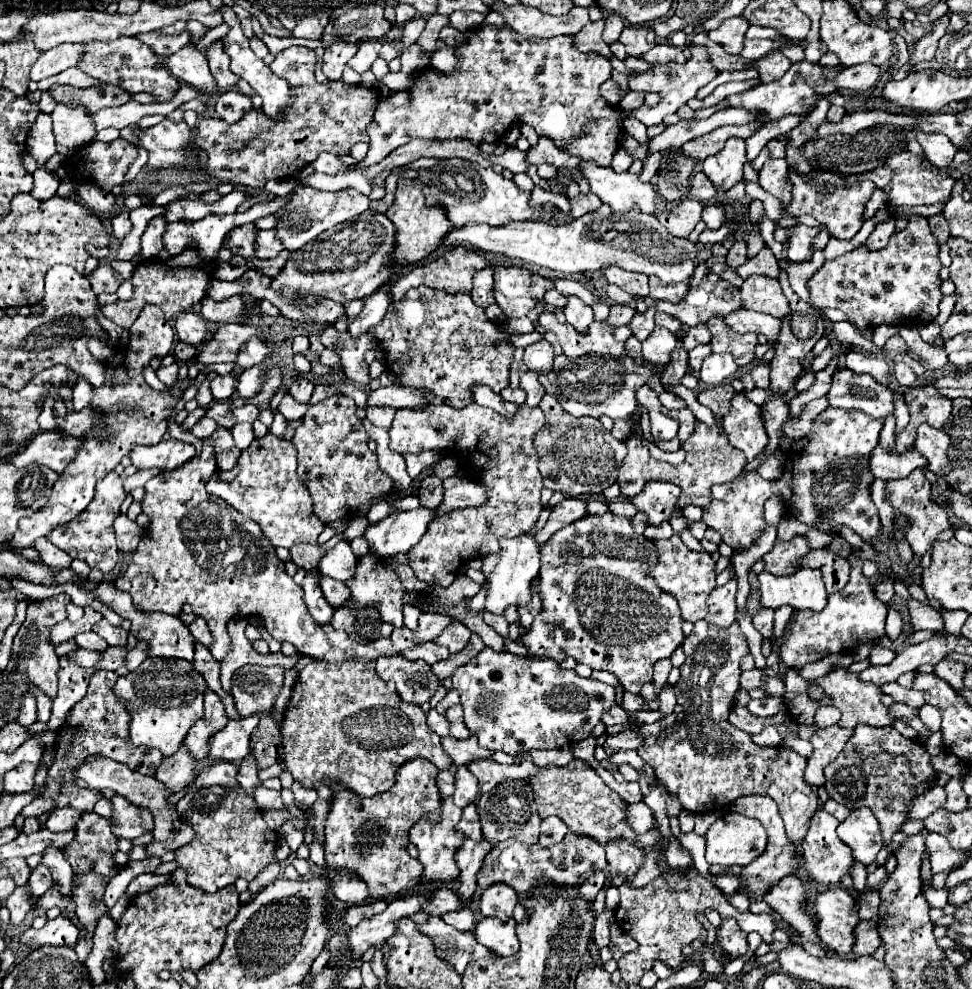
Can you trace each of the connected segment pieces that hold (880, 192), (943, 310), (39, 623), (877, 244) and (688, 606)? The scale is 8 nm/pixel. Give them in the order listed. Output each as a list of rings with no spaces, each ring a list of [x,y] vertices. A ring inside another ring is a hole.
[[[876,189],[874,191],[874,195],[870,197],[870,201],[868,201],[868,209],[866,209],[866,215],[864,215],[864,219],[868,219],[868,217],[872,217],[880,207],[884,207],[888,203],[888,199],[886,199],[886,193],[884,193],[884,189]]]
[[[953,293],[950,296],[943,297],[942,301],[940,301],[939,303],[939,313],[935,317],[934,321],[932,321],[932,323],[943,325],[950,317],[953,311],[955,302],[956,302],[955,293]]]
[[[66,593],[42,599],[42,601],[32,601],[26,609],[26,621],[22,623],[18,635],[14,637],[12,643],[12,659],[16,657],[16,669],[22,671],[24,675],[30,677],[32,683],[36,683],[46,695],[50,695],[54,699],[56,689],[58,689],[58,655],[56,655],[56,647],[50,643],[50,627],[54,627],[54,623],[60,623],[62,619],[68,617],[66,613],[66,605],[70,603],[70,597]]]
[[[894,217],[878,223],[876,229],[872,231],[872,235],[868,237],[866,245],[868,245],[870,249],[882,249],[882,247],[886,247],[886,243],[888,243],[890,235],[894,233],[894,229],[896,229],[896,219],[894,219]]]
[[[672,535],[670,539],[664,539],[664,541],[656,541],[656,547],[658,547],[658,565],[650,571],[650,575],[656,579],[656,583],[662,591],[666,591],[678,599],[684,621],[694,623],[698,619],[704,619],[708,615],[706,599],[712,593],[712,589],[716,587],[716,561],[712,559],[712,555],[708,551],[688,549],[680,541],[678,535]],[[688,563],[692,563],[692,565],[688,565]],[[694,563],[714,563],[714,567],[712,565],[694,567]]]

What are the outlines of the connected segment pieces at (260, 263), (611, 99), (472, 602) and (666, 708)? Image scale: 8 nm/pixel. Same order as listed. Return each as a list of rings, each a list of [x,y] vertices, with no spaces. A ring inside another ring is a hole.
[[[284,249],[276,258],[267,260],[252,259],[252,261],[254,261],[256,269],[260,269],[262,273],[266,273],[266,275],[273,278],[280,273],[290,254],[291,252]]]
[[[608,79],[608,81],[602,83],[602,87],[600,87],[600,95],[602,95],[610,105],[614,105],[614,107],[620,103],[620,99],[622,99],[624,93],[628,93],[628,91],[622,91],[622,87],[620,87],[614,79]]]
[[[482,585],[482,589],[468,599],[468,609],[472,609],[472,613],[484,611],[484,601],[486,601],[486,585]]]
[[[666,683],[664,691],[660,693],[660,707],[658,707],[658,711],[666,717],[666,715],[670,715],[674,711],[674,705],[676,705],[676,695],[672,691],[672,685]]]

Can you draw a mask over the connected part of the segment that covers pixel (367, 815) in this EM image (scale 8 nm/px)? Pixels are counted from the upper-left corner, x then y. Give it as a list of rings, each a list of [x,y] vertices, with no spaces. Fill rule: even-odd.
[[[410,759],[410,763],[404,763],[396,773],[396,785],[384,793],[378,793],[374,797],[362,799],[356,797],[348,789],[334,789],[332,807],[326,819],[326,871],[348,871],[352,875],[358,875],[370,891],[372,899],[384,899],[384,897],[396,897],[400,893],[412,891],[420,879],[422,879],[422,863],[418,859],[412,859],[408,855],[408,831],[410,827],[424,815],[430,813],[430,819],[436,821],[440,815],[440,793],[436,787],[436,773],[438,769],[426,761],[426,759]]]

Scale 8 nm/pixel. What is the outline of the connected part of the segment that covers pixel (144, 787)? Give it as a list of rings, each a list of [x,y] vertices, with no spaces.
[[[94,755],[90,757],[80,769],[78,769],[78,779],[76,779],[76,785],[80,787],[90,787],[90,789],[112,789],[116,791],[118,795],[126,797],[128,801],[148,809],[154,817],[154,841],[146,847],[150,857],[162,857],[164,853],[168,851],[176,851],[178,847],[190,843],[190,839],[194,839],[194,829],[190,829],[188,823],[182,825],[182,819],[180,815],[176,813],[176,805],[172,805],[168,801],[168,797],[172,795],[172,791],[166,791],[166,787],[162,783],[158,783],[156,777],[148,777],[148,775],[142,775],[138,771],[132,771],[130,767],[126,767],[124,763],[118,763],[118,761],[112,761],[112,759],[106,759],[106,757],[100,757],[100,755]]]

